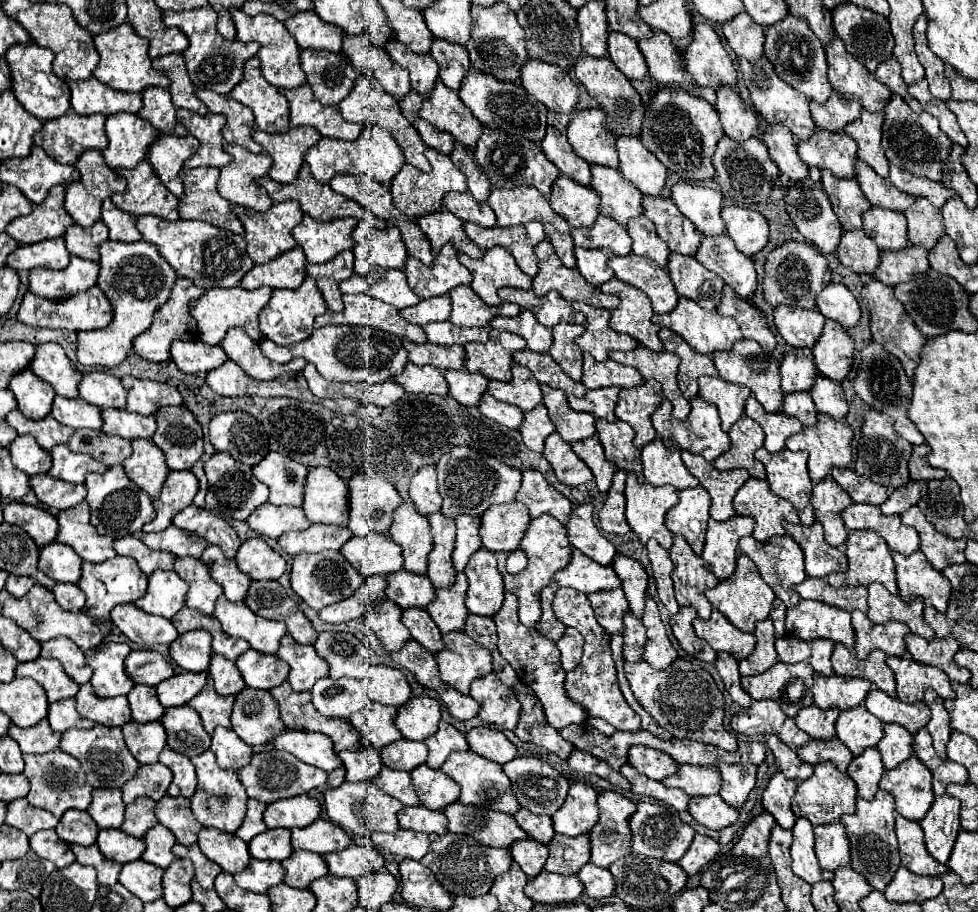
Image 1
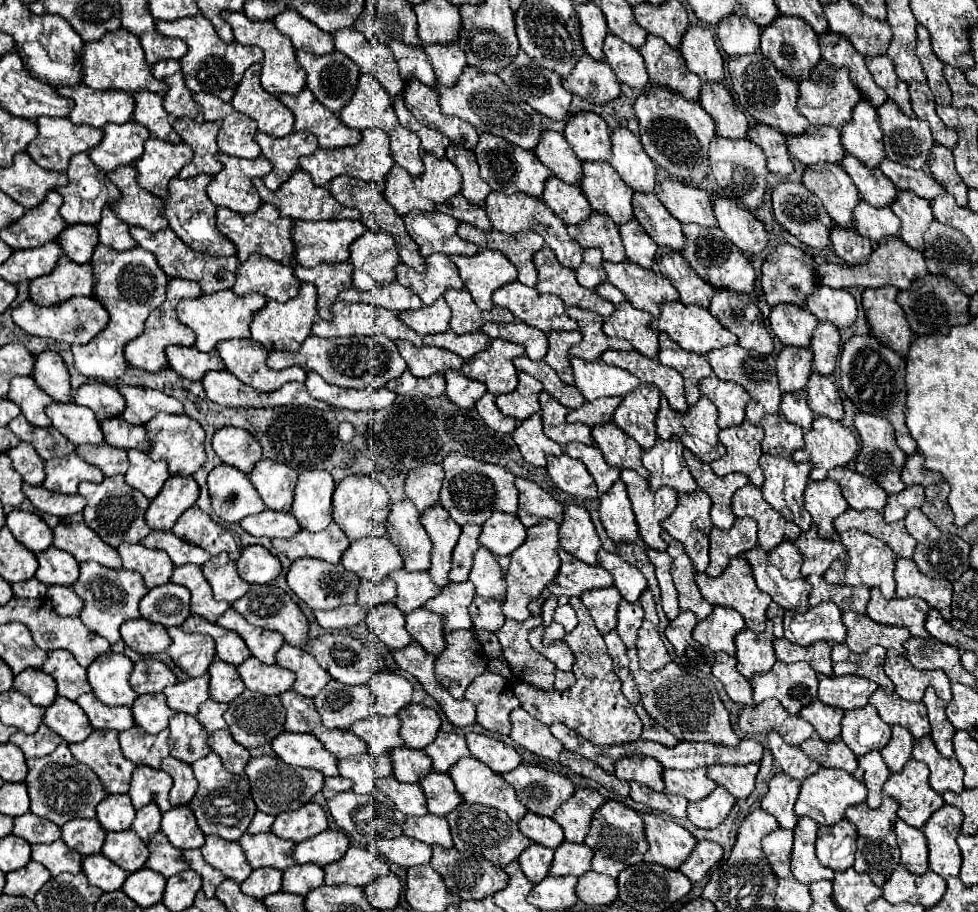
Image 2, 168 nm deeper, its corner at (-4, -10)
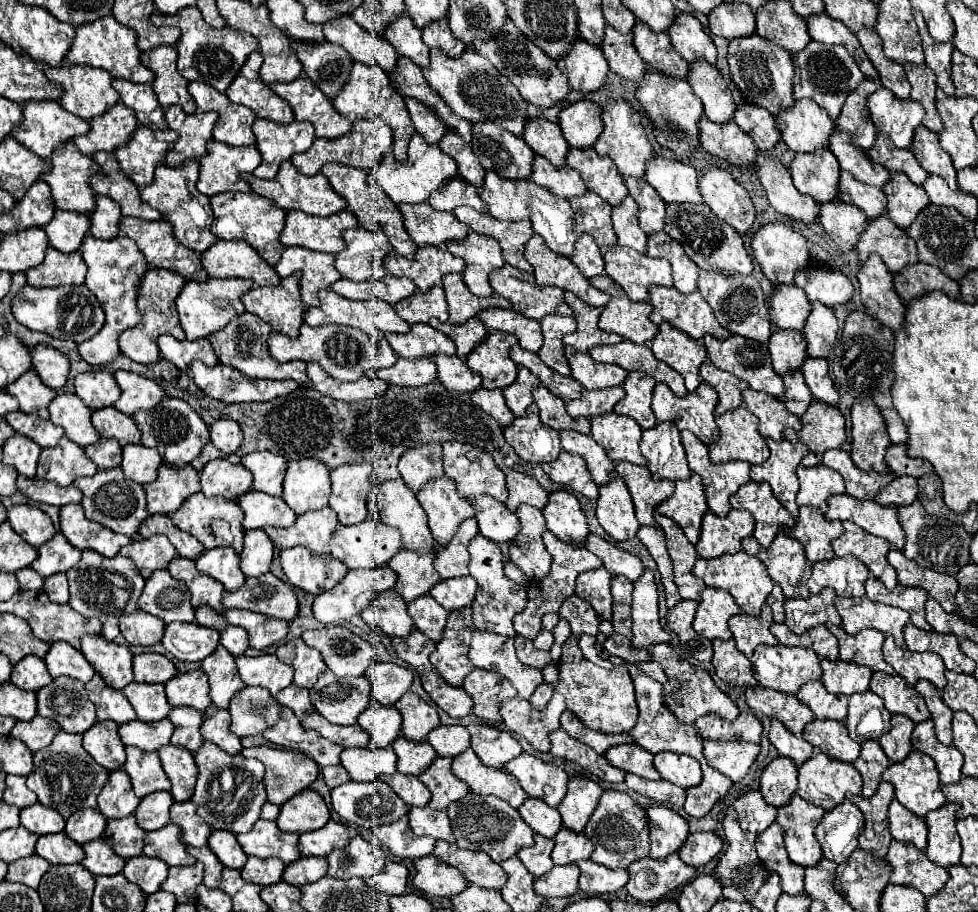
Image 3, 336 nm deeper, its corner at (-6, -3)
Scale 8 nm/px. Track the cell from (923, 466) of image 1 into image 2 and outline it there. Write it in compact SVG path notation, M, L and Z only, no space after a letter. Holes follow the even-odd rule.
M915 453L915 455L909 455L907 457L907 463L901 471L901 479L905 485L935 485L941 481L941 475L935 473L935 471L927 471L923 467L923 455Z

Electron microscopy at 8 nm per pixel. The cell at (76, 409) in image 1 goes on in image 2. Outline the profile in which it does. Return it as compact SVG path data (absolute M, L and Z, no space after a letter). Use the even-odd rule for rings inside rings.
M53 401L45 411L57 431L61 431L73 445L103 443L101 425L95 419L93 411L77 403L57 403Z

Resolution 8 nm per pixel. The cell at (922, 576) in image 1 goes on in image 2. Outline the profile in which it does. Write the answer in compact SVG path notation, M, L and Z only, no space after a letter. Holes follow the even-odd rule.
M895 559L897 597L921 597L929 607L937 609L945 621L951 619L951 583L947 579L931 579L919 571L913 559Z

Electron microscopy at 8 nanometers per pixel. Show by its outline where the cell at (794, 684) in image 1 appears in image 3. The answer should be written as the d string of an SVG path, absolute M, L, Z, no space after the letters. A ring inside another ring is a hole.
M757 646L753 656L751 656L751 664L753 664L753 672L755 678L759 680L759 684L763 688L771 688L771 690L779 690L785 694L797 694L797 690L813 680L821 680L821 666L819 666L819 656L811 650L811 648L789 648L789 646Z

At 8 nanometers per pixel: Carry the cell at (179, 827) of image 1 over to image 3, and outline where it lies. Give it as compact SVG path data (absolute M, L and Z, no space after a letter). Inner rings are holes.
M191 800L171 806L171 822L181 828L181 840L189 846L205 846L211 836L209 824L197 816L197 808Z

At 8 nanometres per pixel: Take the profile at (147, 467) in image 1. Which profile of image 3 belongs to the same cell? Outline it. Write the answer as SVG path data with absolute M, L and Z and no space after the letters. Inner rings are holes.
M125 444L121 448L121 468L125 472L125 478L149 484L157 478L157 468L161 466L161 456L155 448L147 448L143 444Z

